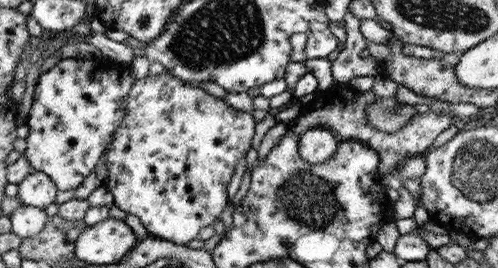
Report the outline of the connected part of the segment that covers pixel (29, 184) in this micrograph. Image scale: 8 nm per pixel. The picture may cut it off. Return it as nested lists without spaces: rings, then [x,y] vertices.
[[[34,171],[18,184],[18,197],[23,205],[45,210],[55,202],[58,190],[47,174]]]

